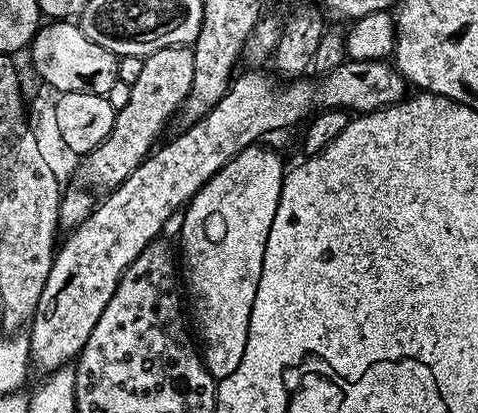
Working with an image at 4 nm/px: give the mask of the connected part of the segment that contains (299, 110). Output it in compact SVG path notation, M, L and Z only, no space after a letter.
M247 70L244 76L238 75L231 81L231 87L201 119L188 123L187 129L171 141L160 143L146 160L106 196L96 203L91 216L79 228L72 229L67 241L58 245L55 261L49 270L49 278L45 278L45 290L41 290L41 298L37 302L37 310L30 321L29 339L31 342L31 359L34 367L44 368L50 374L57 368L70 365L79 355L79 351L89 342L89 334L93 326L97 326L97 318L101 318L101 310L109 306L109 298L113 298L113 290L117 290L117 282L125 274L125 270L153 241L160 239L163 227L171 220L175 211L178 213L190 204L213 174L217 174L241 150L252 147L266 132L275 132L278 128L287 128L298 120L306 121L312 115L315 104L315 88L307 78L295 78L287 85L279 85L263 70Z

